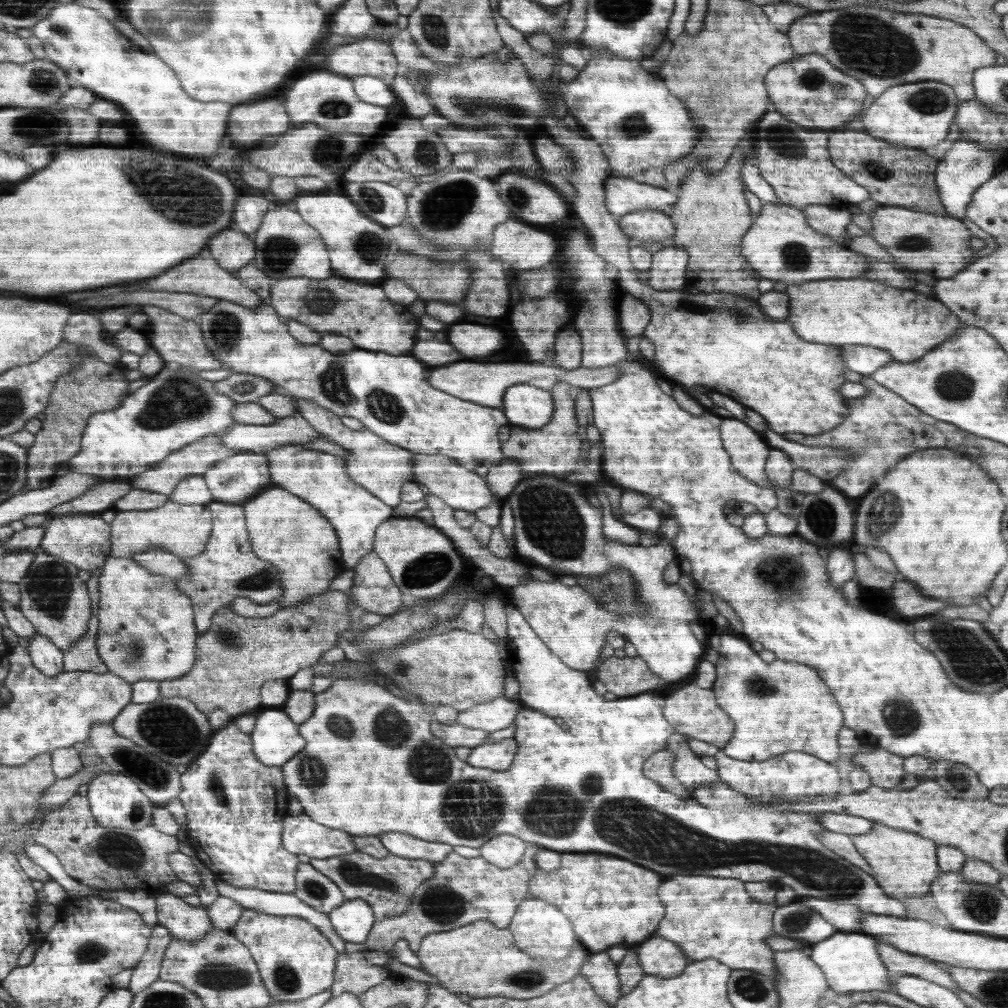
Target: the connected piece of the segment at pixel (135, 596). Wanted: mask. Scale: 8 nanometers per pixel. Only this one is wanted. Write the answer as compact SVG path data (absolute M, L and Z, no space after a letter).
M112 557L100 574L100 636L98 649L108 668L130 683L141 680L175 679L187 675L198 660L198 626L194 602L178 588L178 581L152 574L131 557Z

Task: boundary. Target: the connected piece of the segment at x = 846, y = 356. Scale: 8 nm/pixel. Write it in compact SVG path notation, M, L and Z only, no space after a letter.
M857 344L844 345L842 357L848 369L863 375L871 375L878 368L894 361L886 350Z

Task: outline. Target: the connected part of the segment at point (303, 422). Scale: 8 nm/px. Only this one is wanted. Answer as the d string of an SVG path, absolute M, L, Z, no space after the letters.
M301 412L281 418L278 424L235 423L230 432L225 431L220 435L228 447L253 451L254 453L262 453L268 447L277 444L296 445L324 438L322 434L318 434L318 430L309 423L307 416Z

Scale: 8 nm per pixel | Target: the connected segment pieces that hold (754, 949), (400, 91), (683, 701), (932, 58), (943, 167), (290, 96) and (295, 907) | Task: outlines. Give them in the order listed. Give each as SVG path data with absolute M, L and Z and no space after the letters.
M674 876L660 884L660 900L667 908L667 916L660 923L656 934L664 940L672 940L680 946L691 964L696 960L714 958L735 970L754 970L774 979L776 976L775 951L766 943L775 934L774 914L776 903L764 903L751 898L747 891L747 881L712 876Z
M397 74L392 88L394 88L398 100L404 104L408 117L422 119L424 116L428 116L428 114L438 114L436 107L432 105L426 94L418 92L412 84L408 84L408 80L404 76Z
M692 682L683 683L682 688L668 695L667 706L664 707L663 714L671 722L676 733L708 742L720 750L723 750L727 742L732 739L735 728L732 718L718 704L711 689L703 689Z
M848 6L826 12L812 12L792 23L788 32L795 55L818 54L848 76L856 76L868 88L870 96L878 98L890 86L910 84L926 80L938 80L952 86L959 100L974 97L975 72L995 63L998 54L974 29L944 17L918 13L898 13L876 6Z
M955 135L951 149L946 152L942 162L936 168L936 184L939 185L940 200L943 201L946 214L961 219L967 214L972 196L996 173L1000 161L1000 150L988 150L970 138Z
M312 72L294 80L290 90L282 92L286 114L292 126L314 123L332 132L352 132L352 134L374 134L380 122L386 120L387 107L368 104L360 100L355 92L354 79L332 72Z
M218 880L217 886L220 896L228 896L228 898L236 900L244 909L258 910L258 912L276 914L276 916L305 918L312 925L315 925L318 930L322 930L324 934L328 932L330 942L338 948L338 952L340 954L345 953L345 941L334 932L334 928L330 924L330 918L328 918L328 913L320 912L316 908L308 906L306 902L296 898L296 895L266 892L256 888L238 888Z

